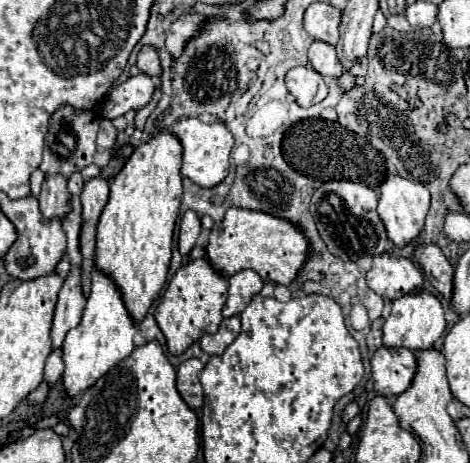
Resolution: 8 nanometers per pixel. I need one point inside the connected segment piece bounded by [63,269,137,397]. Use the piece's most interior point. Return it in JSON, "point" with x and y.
{"point":[104,336]}

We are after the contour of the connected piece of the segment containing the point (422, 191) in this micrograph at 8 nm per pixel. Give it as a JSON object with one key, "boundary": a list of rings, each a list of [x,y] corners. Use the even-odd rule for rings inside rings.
{"boundary":[[[387,171],[383,183],[379,185],[379,205],[377,205],[377,213],[381,217],[381,221],[385,223],[387,229],[387,237],[395,243],[395,247],[405,247],[407,243],[411,243],[423,229],[425,223],[425,215],[429,211],[429,191],[413,179],[405,179],[397,173]]]}

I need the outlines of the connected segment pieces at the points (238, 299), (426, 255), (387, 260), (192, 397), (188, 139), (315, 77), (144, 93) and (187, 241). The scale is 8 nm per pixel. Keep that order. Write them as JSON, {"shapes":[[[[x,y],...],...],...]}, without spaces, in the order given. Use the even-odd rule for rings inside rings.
{"shapes":[[[[239,271],[229,277],[229,297],[223,307],[223,317],[239,315],[249,301],[261,291],[263,279],[255,271]]],[[[435,243],[419,245],[413,253],[413,259],[419,261],[425,279],[445,297],[451,299],[453,291],[453,267],[449,265],[447,257]]],[[[381,253],[373,257],[373,265],[367,271],[367,285],[383,299],[393,301],[395,297],[423,289],[423,275],[411,259]]],[[[193,357],[177,367],[177,389],[183,397],[183,401],[191,409],[203,407],[203,389],[199,383],[199,373],[203,371],[203,361]]],[[[189,117],[175,121],[171,131],[181,139],[183,145],[183,165],[181,165],[183,177],[189,177],[201,187],[213,187],[227,177],[233,135],[225,127],[225,123],[203,123],[199,117]]],[[[313,67],[289,69],[285,75],[285,85],[301,107],[311,107],[319,103],[329,91],[323,77]]],[[[139,73],[139,75],[131,75],[125,83],[119,83],[111,95],[107,95],[105,99],[105,107],[103,107],[103,117],[107,119],[115,119],[119,115],[125,115],[131,109],[141,109],[149,103],[151,95],[155,91],[155,83],[149,75]]],[[[185,211],[181,217],[181,227],[179,227],[179,253],[187,255],[193,247],[195,241],[201,233],[201,221],[195,211]]]]}

